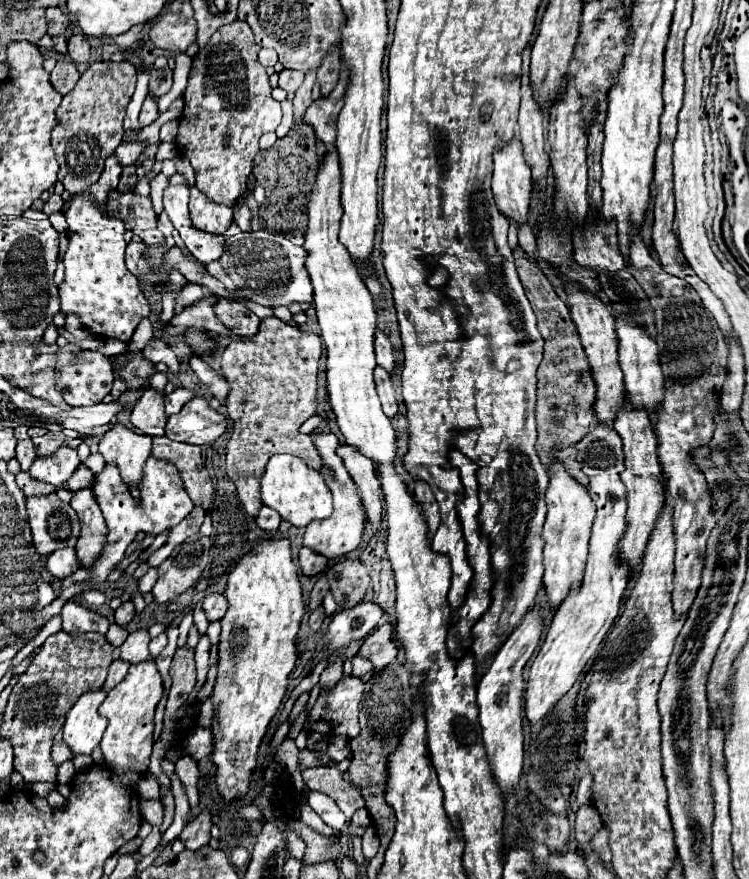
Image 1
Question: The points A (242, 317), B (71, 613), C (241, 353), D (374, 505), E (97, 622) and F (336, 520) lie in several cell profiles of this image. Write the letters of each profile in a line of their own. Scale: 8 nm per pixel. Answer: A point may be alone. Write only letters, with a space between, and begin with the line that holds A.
A
B E
C
D
F

